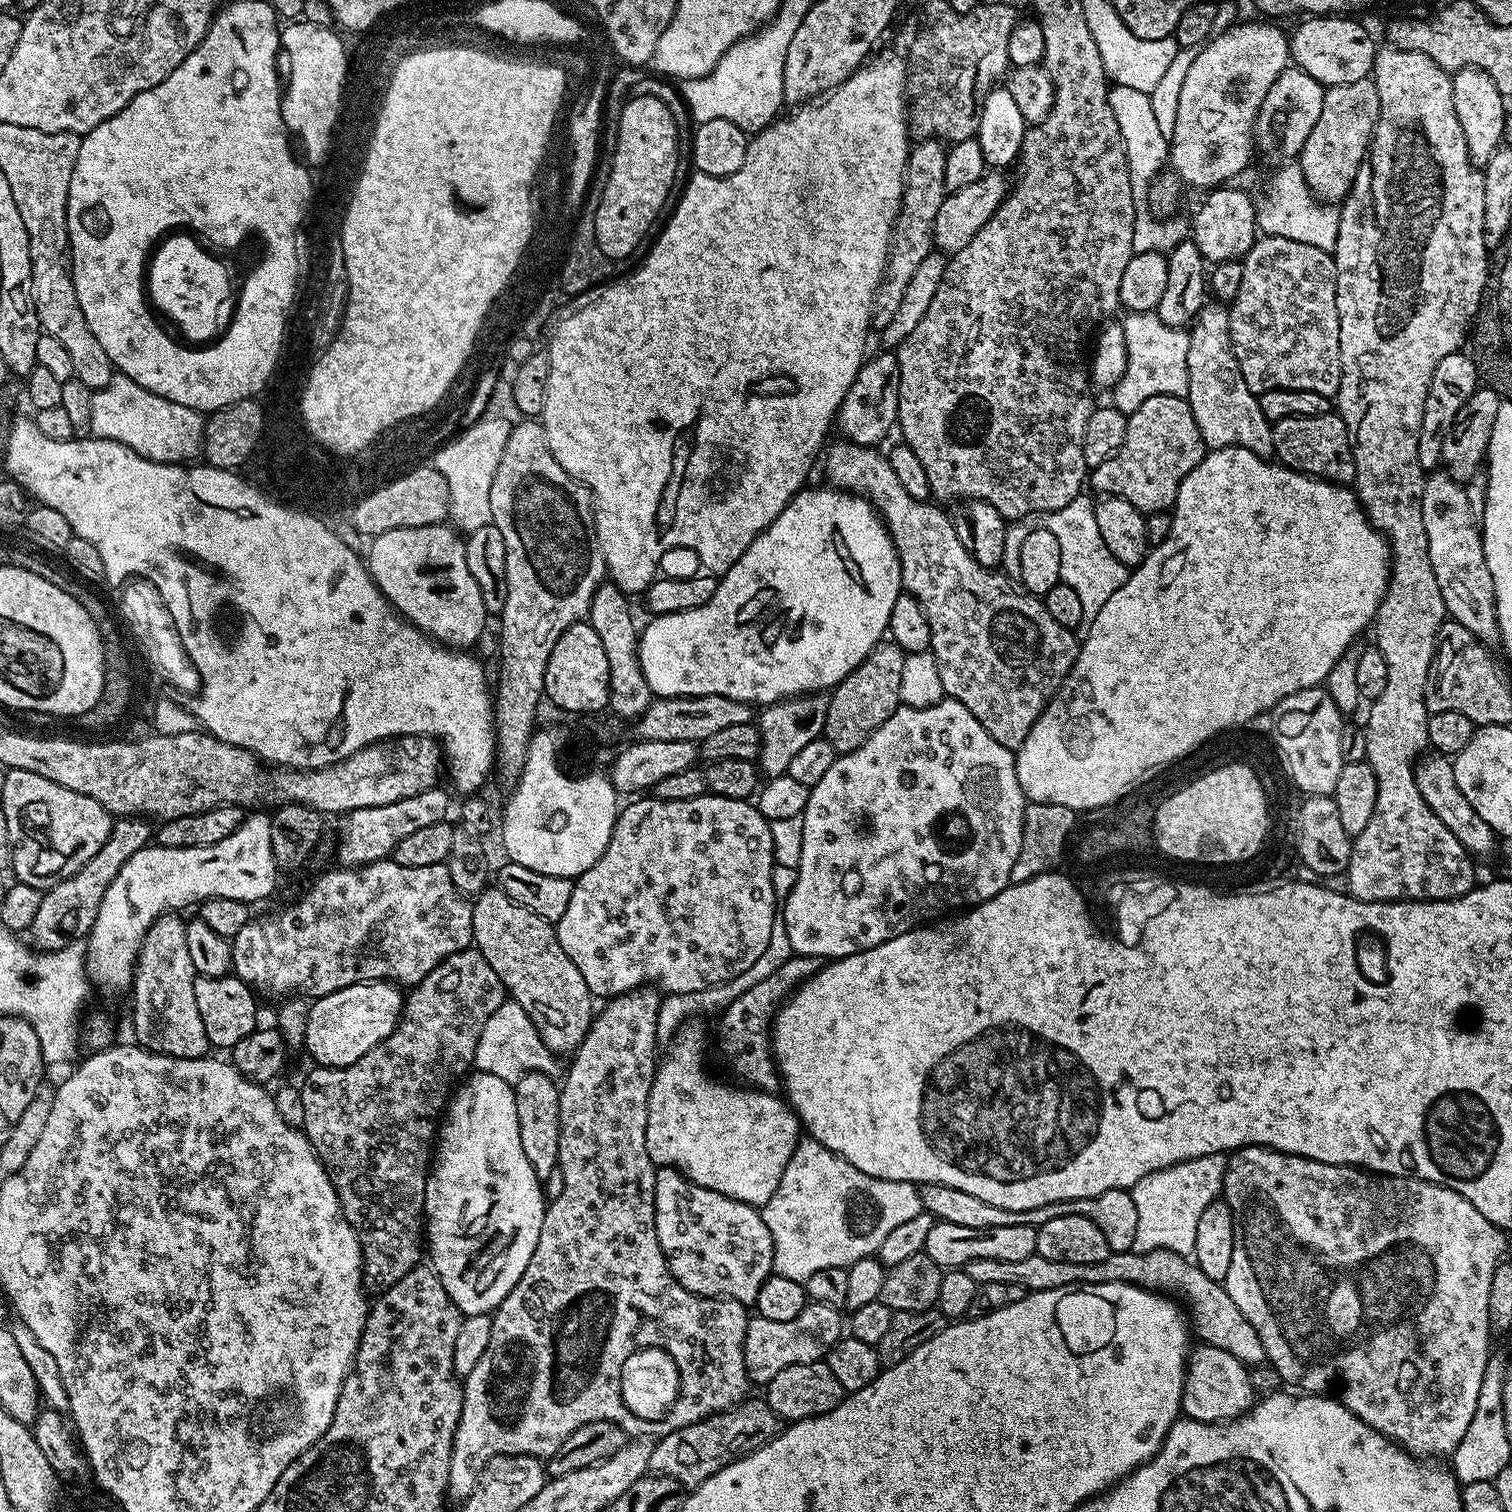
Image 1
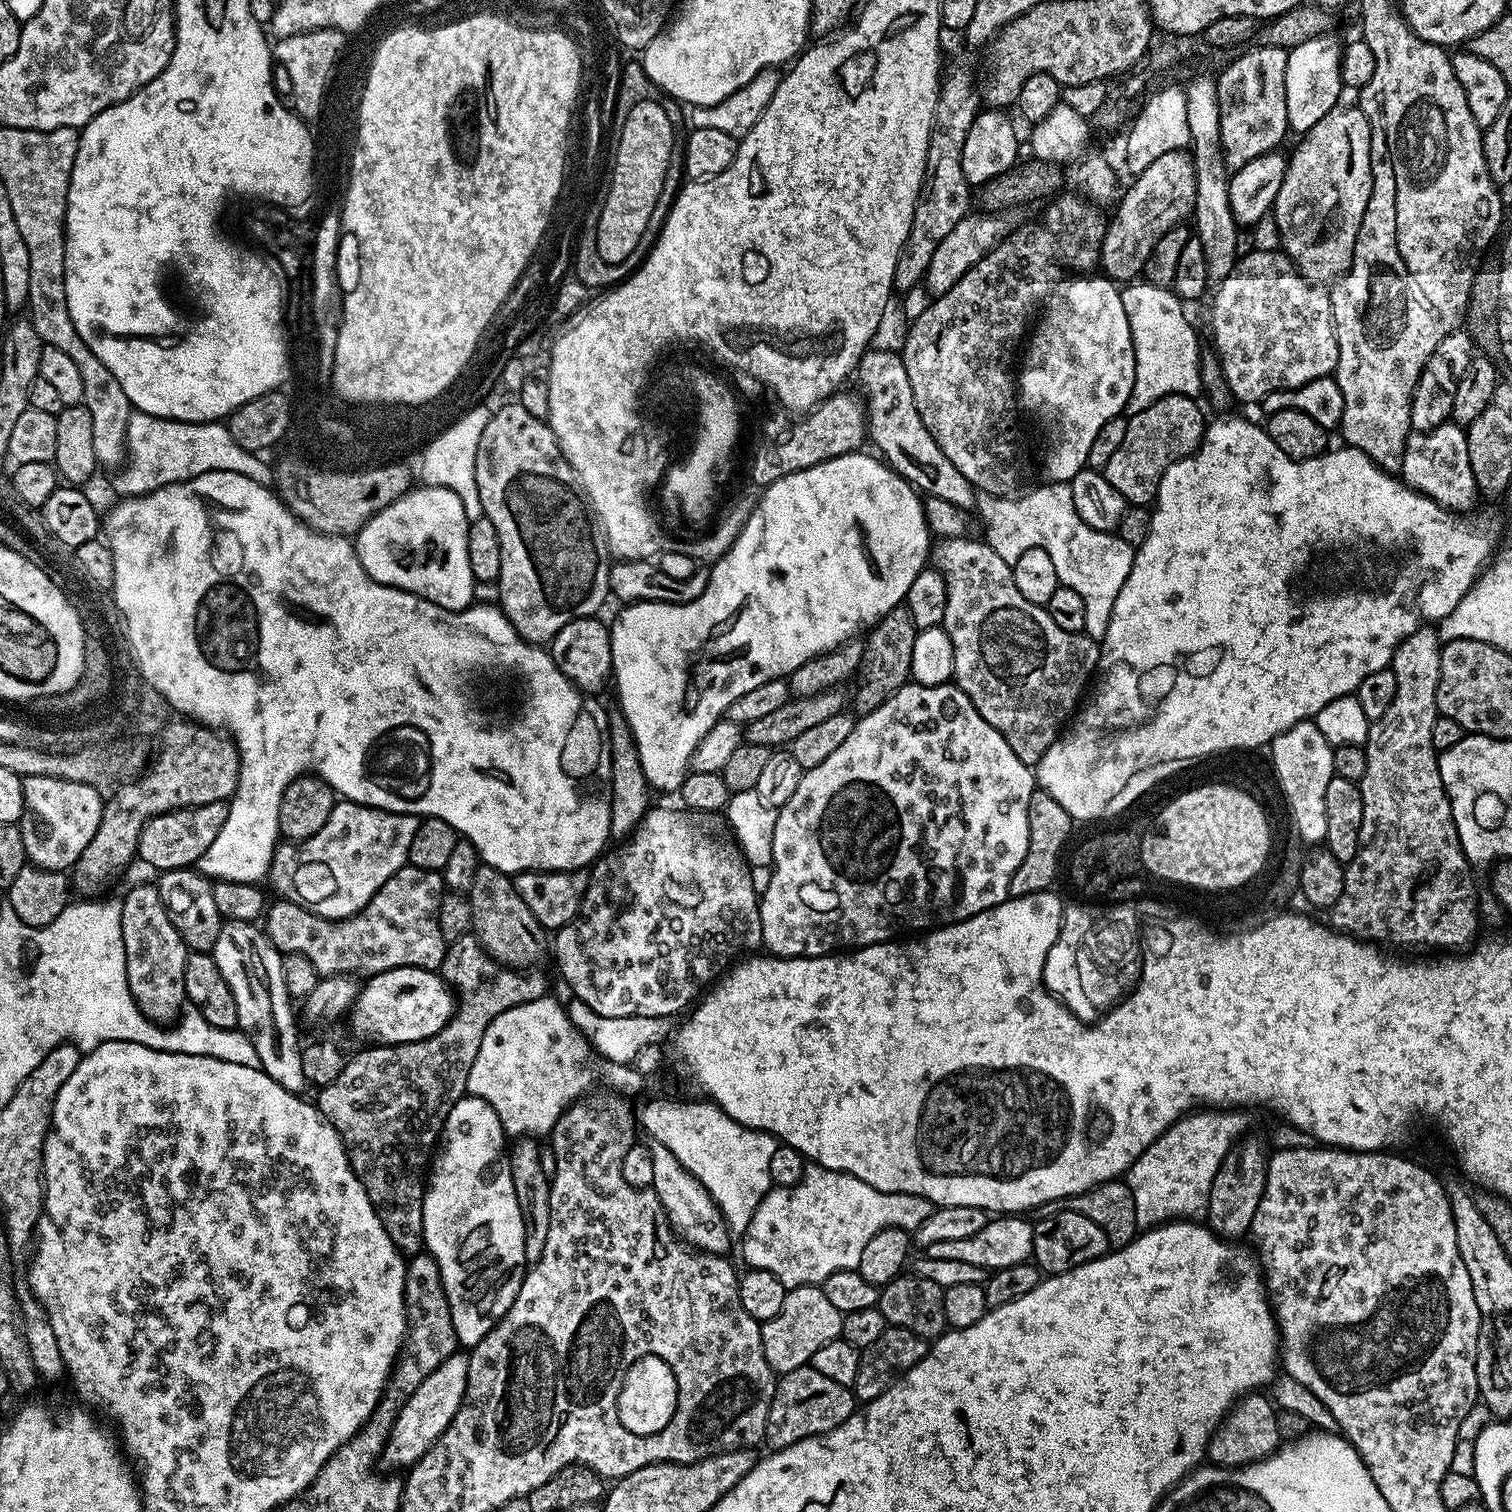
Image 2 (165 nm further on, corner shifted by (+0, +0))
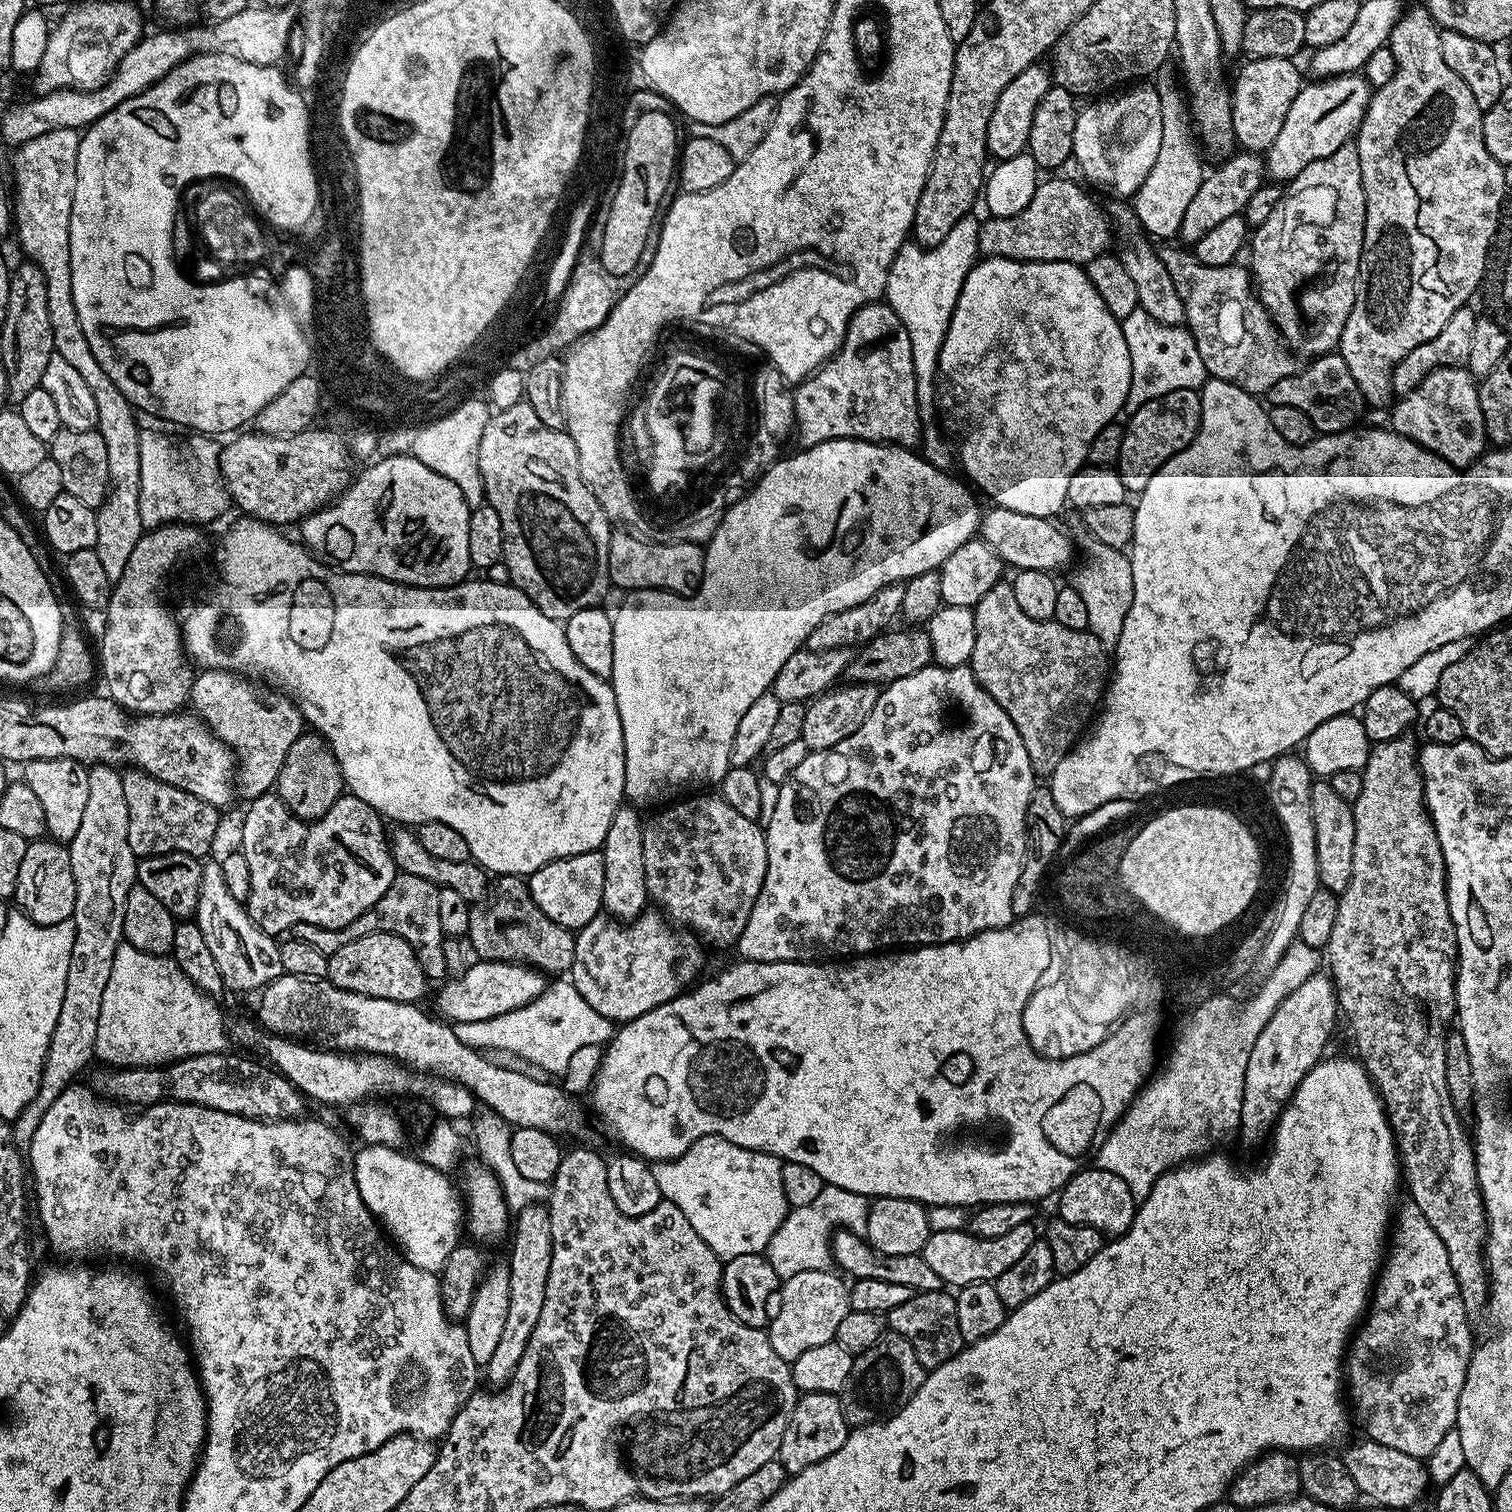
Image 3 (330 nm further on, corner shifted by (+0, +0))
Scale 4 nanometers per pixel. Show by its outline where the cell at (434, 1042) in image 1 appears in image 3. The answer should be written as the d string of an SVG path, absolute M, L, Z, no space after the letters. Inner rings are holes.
M500 876L495 881L487 902L480 902L469 914L467 943L480 960L507 960L527 964L545 974L568 974L574 962L576 938L573 929L558 926L542 910L528 889L527 879L523 876Z

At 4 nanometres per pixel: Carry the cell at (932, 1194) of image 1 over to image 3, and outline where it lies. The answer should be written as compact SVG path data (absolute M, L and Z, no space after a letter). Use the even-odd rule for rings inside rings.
M1085 1166L1078 1174L1074 1174L1058 1193L1060 1199L1059 1219L1090 1226L1103 1232L1105 1237L1115 1238L1124 1235L1134 1222L1138 1201L1130 1194L1130 1186L1118 1178L1118 1174L1110 1174L1110 1170L1102 1170L1095 1166Z

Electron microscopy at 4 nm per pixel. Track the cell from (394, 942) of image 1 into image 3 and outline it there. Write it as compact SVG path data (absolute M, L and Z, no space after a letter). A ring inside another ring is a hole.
M400 872L394 878L390 890L378 898L376 906L363 912L357 920L350 922L345 928L323 928L313 924L297 924L294 929L295 939L310 942L310 946L318 946L318 950L331 954L338 946L346 946L346 942L354 942L354 938L362 938L375 932L389 932L406 942L414 950L424 975L429 981L443 981L448 976L446 970L446 954L442 954L442 946L446 935L442 930L441 917L438 914L438 896L440 888L436 881L428 880L418 874Z

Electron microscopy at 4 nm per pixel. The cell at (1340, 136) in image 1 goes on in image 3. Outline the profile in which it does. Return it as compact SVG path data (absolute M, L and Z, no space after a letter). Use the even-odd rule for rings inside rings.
M1349 142L1338 146L1330 158L1322 158L1298 173L1287 185L1270 218L1266 218L1266 222L1251 233L1253 260L1250 272L1254 277L1254 291L1260 297L1261 306L1271 316L1288 351L1297 357L1315 358L1331 353L1339 345L1356 297L1365 222L1366 194L1362 186L1362 166L1358 162L1355 143Z

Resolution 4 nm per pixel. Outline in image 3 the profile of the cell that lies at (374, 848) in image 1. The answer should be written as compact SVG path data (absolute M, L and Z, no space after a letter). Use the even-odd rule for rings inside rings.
M275 791L262 794L258 798L247 801L248 809L244 812L244 825L240 828L240 844L246 862L250 865L250 894L246 901L246 907L252 921L260 927L264 932L269 932L271 936L279 937L280 932L295 929L297 924L313 924L314 926L322 926L323 928L345 928L350 926L350 922L354 922L363 914L376 906L378 898L382 898L382 894L386 894L386 890L390 890L390 886L394 882L394 878L398 874L398 869L392 850L390 847L389 837L384 836L385 821L382 819L379 812L375 812L369 804L362 802L362 798L351 794L343 794L334 802L334 806L327 810L321 820L311 821L307 826L305 821L294 816L290 809L287 808L286 802L277 795Z

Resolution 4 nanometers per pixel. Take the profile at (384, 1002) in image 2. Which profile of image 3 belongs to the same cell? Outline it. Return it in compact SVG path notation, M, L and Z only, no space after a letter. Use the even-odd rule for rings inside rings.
M480 960L469 963L466 974L459 977L455 982L443 985L444 989L436 996L436 1008L445 1021L453 1025L466 1022L482 1022L484 1019L497 1018L498 1015L506 1014L507 1011L518 1010L526 1006L530 1001L543 994L546 987L545 973L528 967L527 964L518 964L507 960Z

